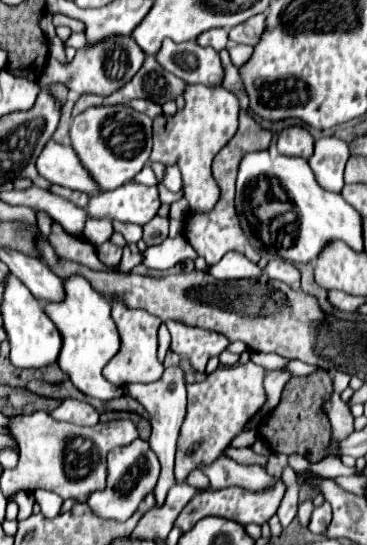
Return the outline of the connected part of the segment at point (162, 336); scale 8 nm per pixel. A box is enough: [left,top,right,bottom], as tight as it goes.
[158,323,170,362]

